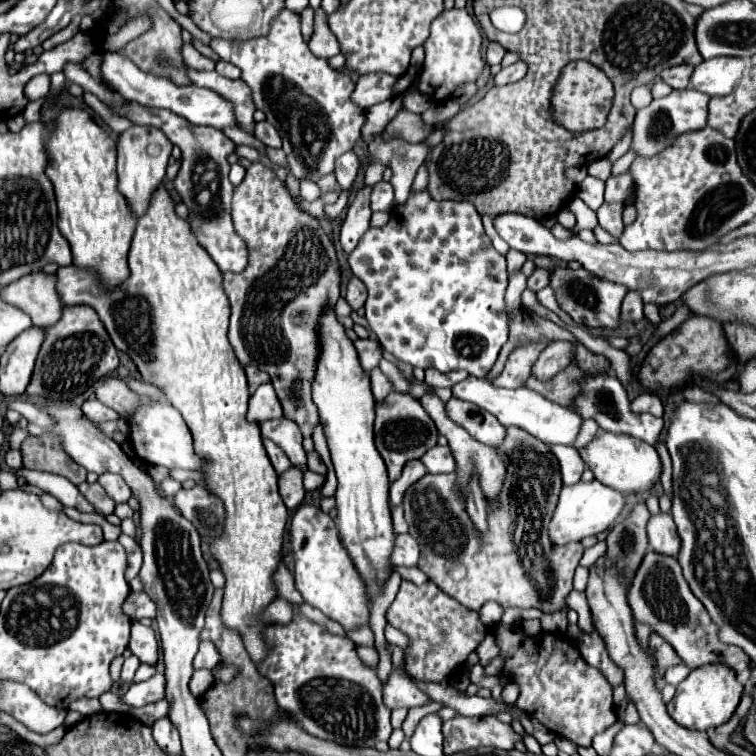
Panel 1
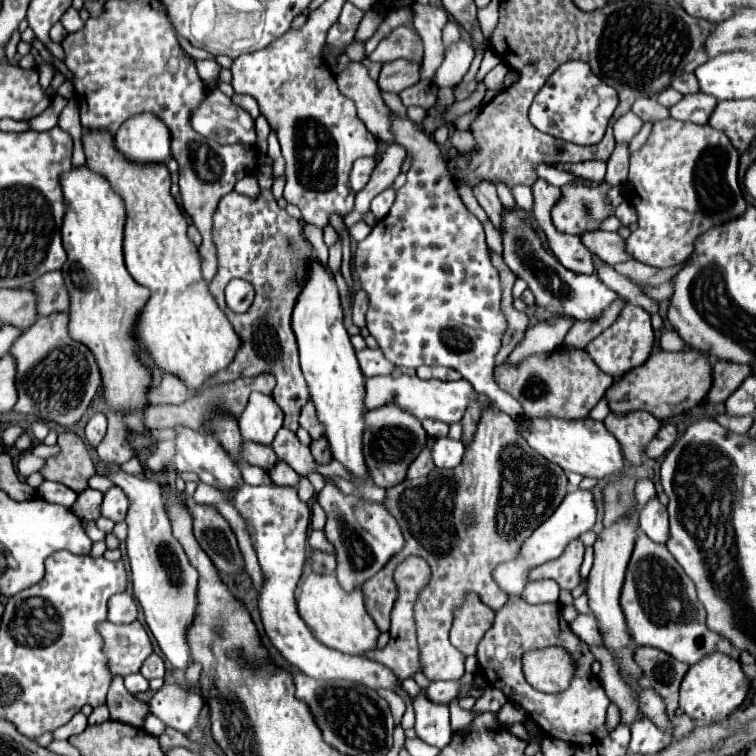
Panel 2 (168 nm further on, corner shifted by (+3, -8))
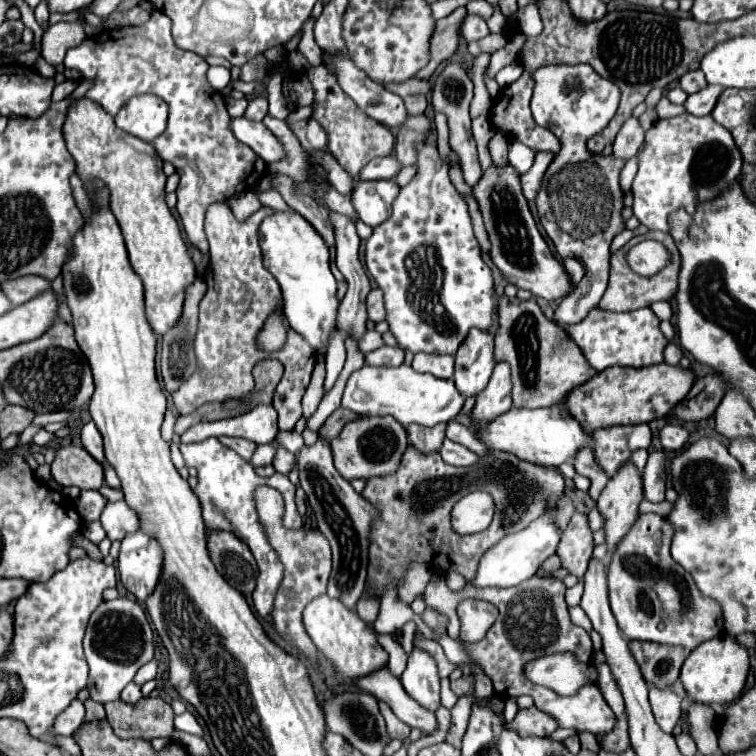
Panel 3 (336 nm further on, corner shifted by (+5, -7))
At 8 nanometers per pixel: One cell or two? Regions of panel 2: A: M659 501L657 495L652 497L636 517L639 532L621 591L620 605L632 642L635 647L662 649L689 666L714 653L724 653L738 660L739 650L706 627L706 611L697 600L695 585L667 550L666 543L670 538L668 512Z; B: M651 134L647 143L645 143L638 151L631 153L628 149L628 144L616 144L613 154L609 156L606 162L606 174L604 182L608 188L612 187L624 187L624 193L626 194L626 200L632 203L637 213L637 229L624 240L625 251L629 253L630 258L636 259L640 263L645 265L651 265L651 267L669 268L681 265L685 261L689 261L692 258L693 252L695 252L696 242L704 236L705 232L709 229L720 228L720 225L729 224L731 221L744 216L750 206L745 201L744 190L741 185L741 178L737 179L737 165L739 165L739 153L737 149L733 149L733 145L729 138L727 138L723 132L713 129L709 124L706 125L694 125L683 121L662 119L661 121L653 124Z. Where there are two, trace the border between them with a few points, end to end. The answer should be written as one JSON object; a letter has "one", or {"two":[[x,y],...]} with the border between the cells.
{"A":{"two":[[639,531],[658,544],[665,545]]},"B":{"two":[[630,154],[629,168],[624,186]]}}

